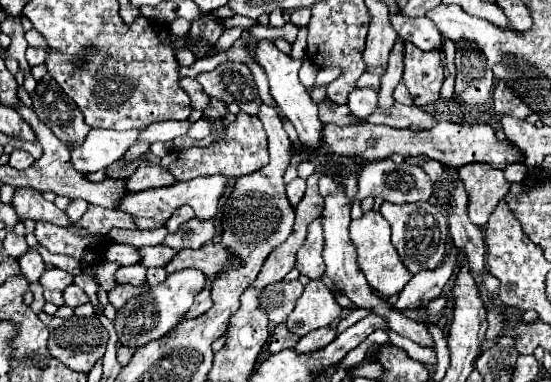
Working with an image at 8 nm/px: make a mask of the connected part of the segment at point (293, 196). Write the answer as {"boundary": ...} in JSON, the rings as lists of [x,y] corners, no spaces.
{"boundary":[[[296,177],[292,183],[286,185],[286,197],[288,197],[288,201],[290,201],[290,205],[292,205],[294,209],[298,207],[300,199],[304,197],[304,191],[306,191],[306,181],[300,179],[300,177]]]}

